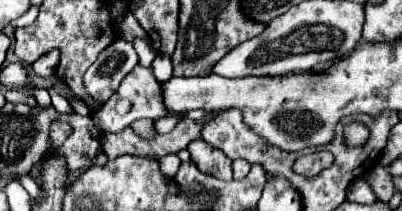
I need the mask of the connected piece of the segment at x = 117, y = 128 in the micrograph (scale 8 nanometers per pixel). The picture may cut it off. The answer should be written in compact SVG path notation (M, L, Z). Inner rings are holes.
M136 64L136 68L124 78L120 88L112 96L112 100L108 104L104 104L98 112L94 112L94 124L102 134L110 134L110 132L122 132L126 126L130 126L138 118L158 120L162 116L166 116L166 108L164 108L164 102L162 102L160 84L154 78L150 68Z

